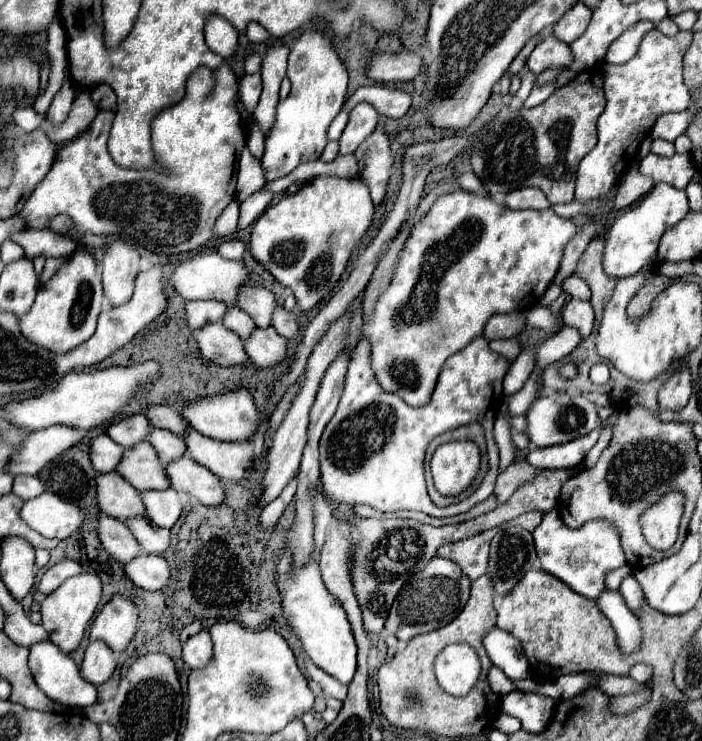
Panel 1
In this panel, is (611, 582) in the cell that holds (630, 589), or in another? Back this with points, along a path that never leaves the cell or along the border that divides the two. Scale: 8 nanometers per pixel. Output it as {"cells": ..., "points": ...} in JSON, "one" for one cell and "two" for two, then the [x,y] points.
{"cells":"two","points":[[619,590],[622,580],[625,577],[628,577],[630,574],[633,574]]}

